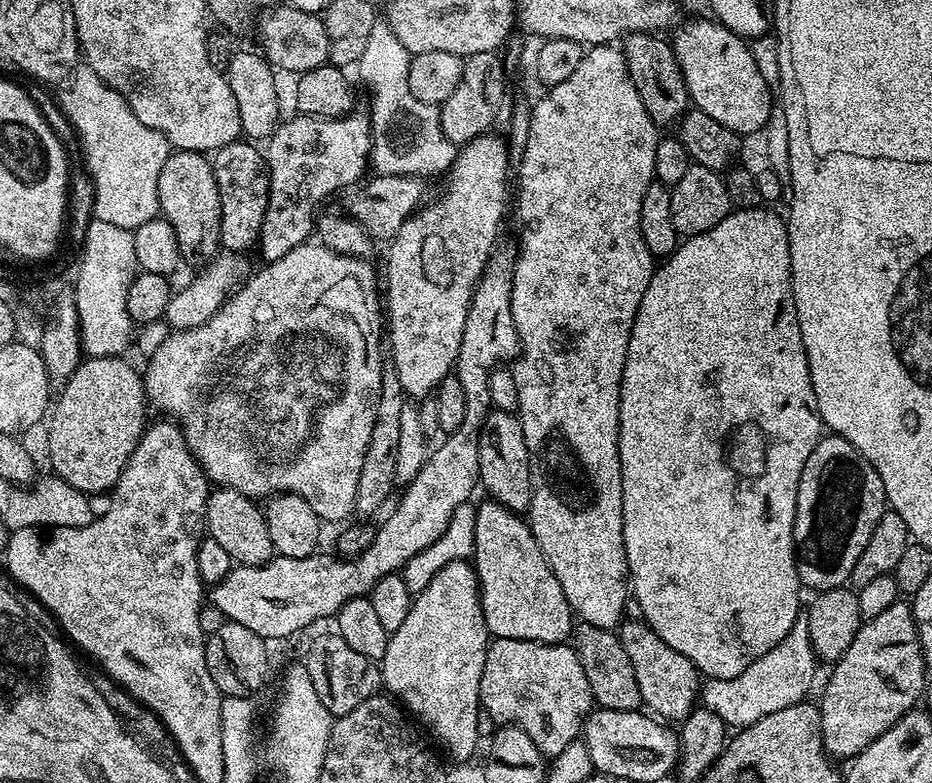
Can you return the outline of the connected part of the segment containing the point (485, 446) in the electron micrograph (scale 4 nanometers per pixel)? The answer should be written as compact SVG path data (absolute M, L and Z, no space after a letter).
M491 411L480 427L478 446L478 466L480 467L479 487L488 491L487 495L497 504L506 506L517 514L527 513L532 497L528 447L522 434L520 417L516 412Z

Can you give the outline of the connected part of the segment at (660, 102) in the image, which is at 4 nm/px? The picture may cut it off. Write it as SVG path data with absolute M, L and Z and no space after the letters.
M629 34L623 37L622 51L626 58L626 70L634 82L634 90L638 90L638 98L642 98L642 106L646 106L646 114L650 114L657 126L675 125L687 113L690 101L671 43L660 39L664 38L652 34Z

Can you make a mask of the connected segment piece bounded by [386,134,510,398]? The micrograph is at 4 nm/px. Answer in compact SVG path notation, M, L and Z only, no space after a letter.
M485 134L474 138L468 144L461 145L456 153L456 159L453 161L451 168L446 173L448 185L444 188L444 193L437 200L429 199L427 203L416 209L412 216L406 222L402 222L400 233L393 236L388 248L388 296L386 292L386 328L392 331L392 360L390 356L391 367L396 369L398 382L402 384L402 390L405 397L408 398L428 398L435 393L436 387L444 381L449 374L455 369L456 359L462 346L462 334L466 330L466 314L472 301L472 295L476 289L476 283L480 281L480 276L484 272L489 260L494 255L494 249L497 247L496 235L500 232L500 223L504 220L504 207L509 207L510 192L508 196L508 163L509 154L507 143L500 140L493 134Z

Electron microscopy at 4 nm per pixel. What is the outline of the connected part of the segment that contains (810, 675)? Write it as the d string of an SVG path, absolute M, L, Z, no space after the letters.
M800 611L794 618L794 626L790 626L790 634L778 642L758 662L750 662L742 674L725 680L703 681L700 690L700 700L709 712L718 714L729 729L739 730L749 728L758 718L766 718L770 714L778 714L778 710L786 710L786 706L794 706L805 699L804 696L812 688L816 680L816 664L818 657L816 649L810 642L810 626L807 611Z

